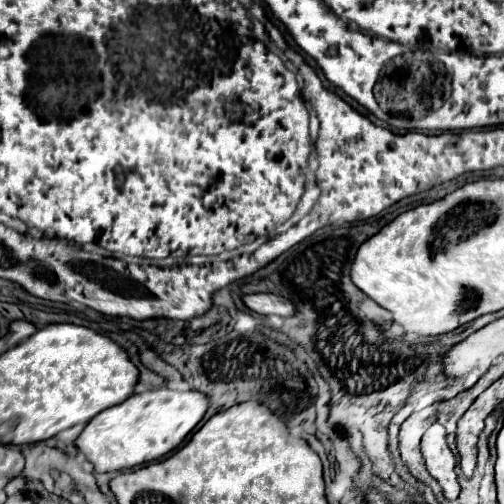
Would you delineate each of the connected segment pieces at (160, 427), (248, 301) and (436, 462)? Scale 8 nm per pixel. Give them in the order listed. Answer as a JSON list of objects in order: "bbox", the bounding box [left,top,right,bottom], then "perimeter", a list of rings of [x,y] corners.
[{"bbox":[76,345,208,473],"perimeter":[[[135,345],[128,349],[128,353],[141,374],[133,395],[126,401],[98,413],[76,439],[78,451],[84,453],[84,457],[94,465],[96,473],[132,469],[136,465],[168,455],[184,441],[184,437],[196,427],[196,423],[208,409],[208,399],[198,391],[182,393],[162,387],[154,391],[141,392],[138,387],[140,381],[146,380],[144,372],[152,371],[137,361],[140,359]]]},{"bbox":[242,293,298,317],"perimeter":[[[258,293],[258,295],[244,295],[242,297],[244,305],[260,315],[282,315],[282,317],[292,317],[298,309],[294,301],[276,295],[276,293]]]},{"bbox":[422,425,460,501],"perimeter":[[[432,425],[422,437],[422,453],[426,459],[426,467],[432,477],[438,479],[442,485],[446,499],[454,501],[460,495],[460,483],[454,471],[458,457],[452,453],[446,441],[446,429],[442,425]]]}]

